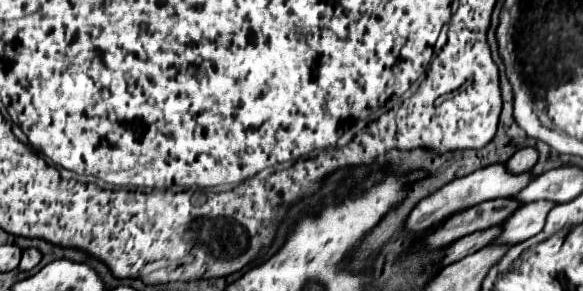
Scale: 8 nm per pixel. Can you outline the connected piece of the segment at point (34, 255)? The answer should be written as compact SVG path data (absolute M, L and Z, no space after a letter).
M26 248L22 250L22 260L20 260L20 270L32 270L40 262L42 254L36 248Z

